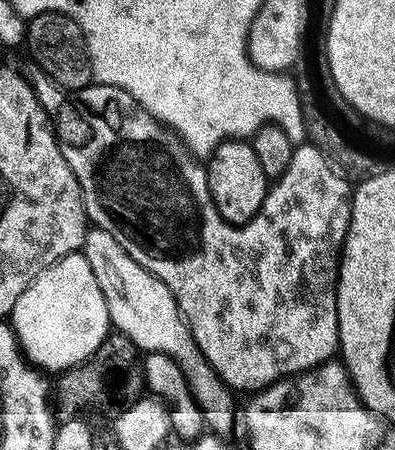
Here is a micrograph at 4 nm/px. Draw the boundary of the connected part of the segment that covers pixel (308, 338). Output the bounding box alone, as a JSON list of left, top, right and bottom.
[31,70,353,394]

